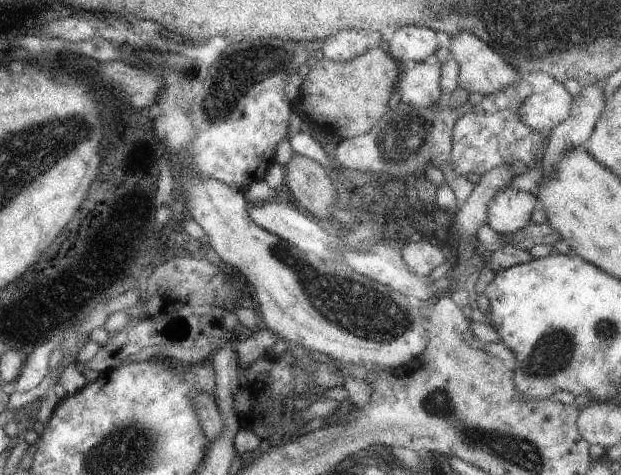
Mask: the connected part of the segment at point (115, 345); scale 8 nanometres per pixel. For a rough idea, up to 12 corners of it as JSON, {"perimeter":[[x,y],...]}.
{"perimeter":[[185,307],[128,320],[89,361],[103,372],[151,345],[185,347]]}

